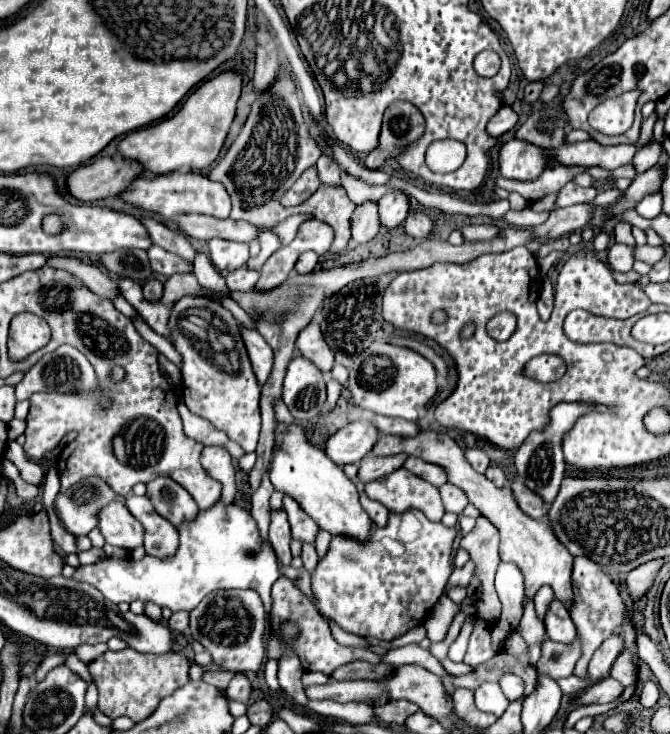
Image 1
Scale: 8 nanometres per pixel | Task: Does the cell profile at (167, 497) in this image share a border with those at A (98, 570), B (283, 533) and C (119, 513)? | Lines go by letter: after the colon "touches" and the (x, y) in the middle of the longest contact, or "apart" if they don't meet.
A: touches (190, 521)
B: apart
C: apart

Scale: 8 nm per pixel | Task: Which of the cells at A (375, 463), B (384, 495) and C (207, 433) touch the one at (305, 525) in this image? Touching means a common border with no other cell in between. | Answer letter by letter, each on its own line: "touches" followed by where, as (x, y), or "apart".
A: apart
B: apart
C: apart

